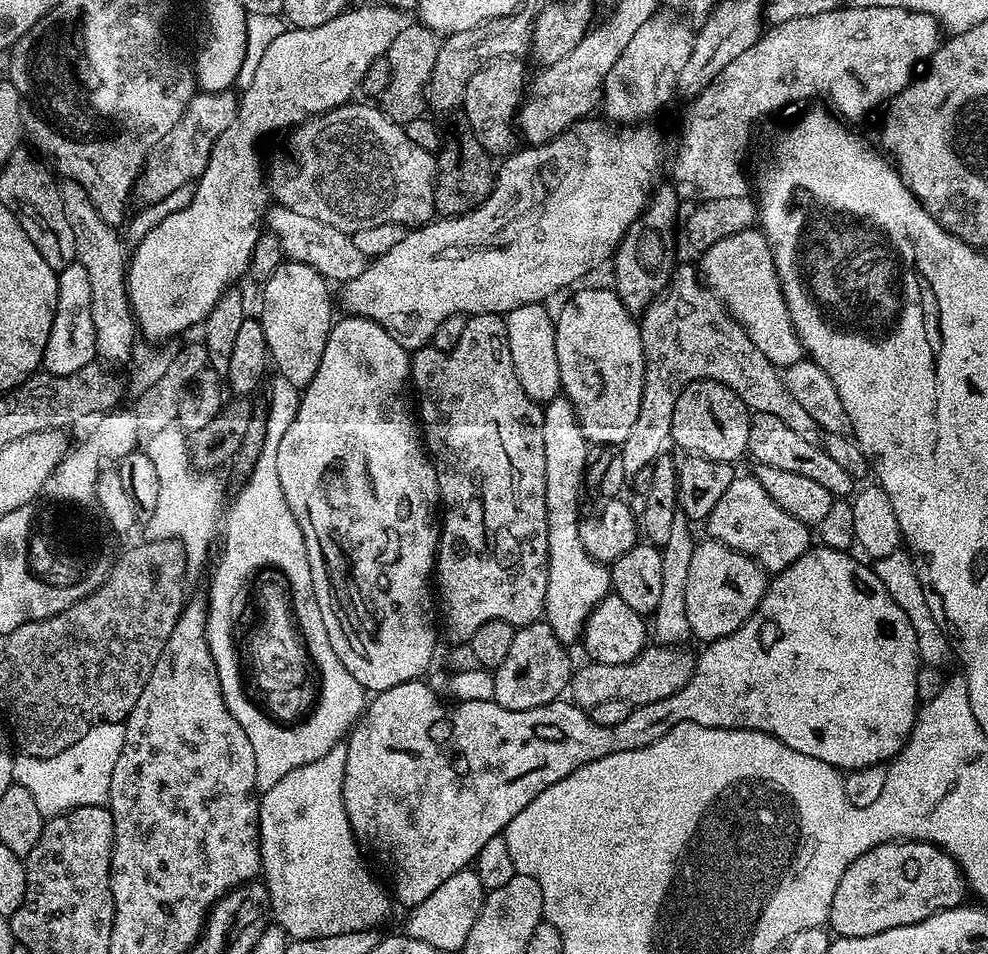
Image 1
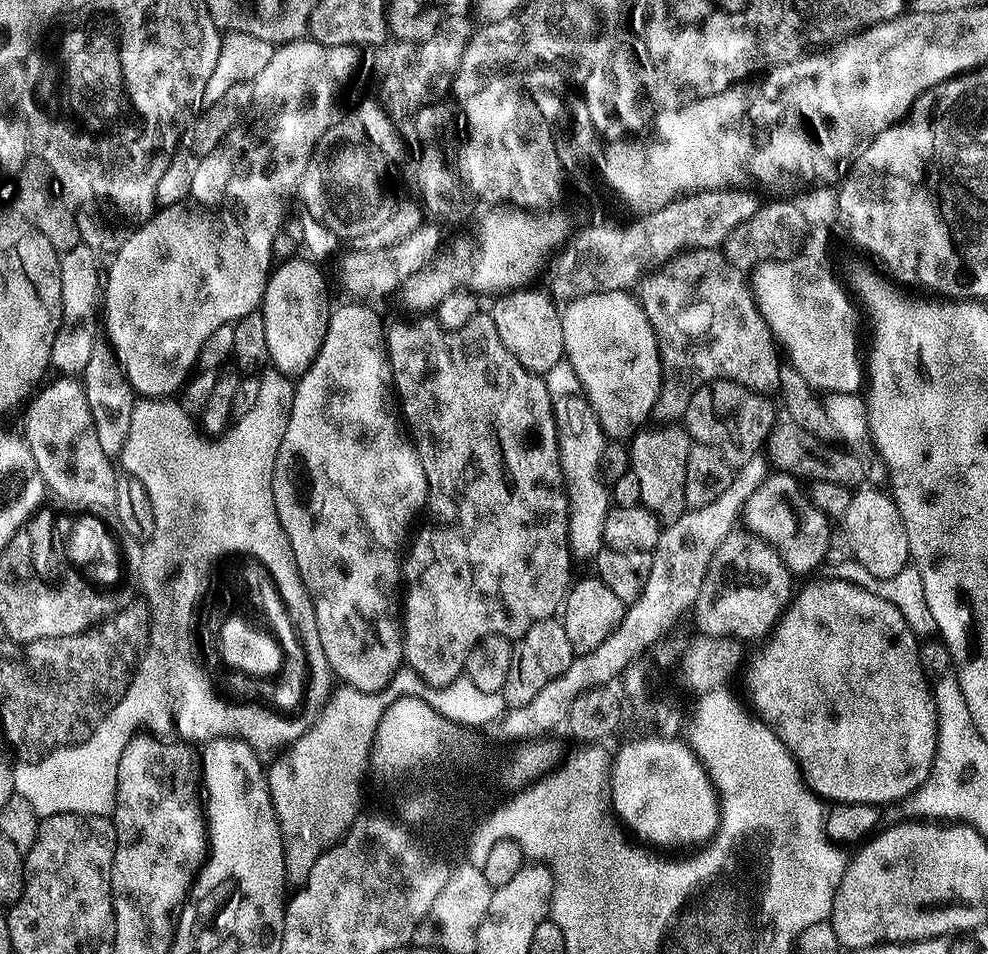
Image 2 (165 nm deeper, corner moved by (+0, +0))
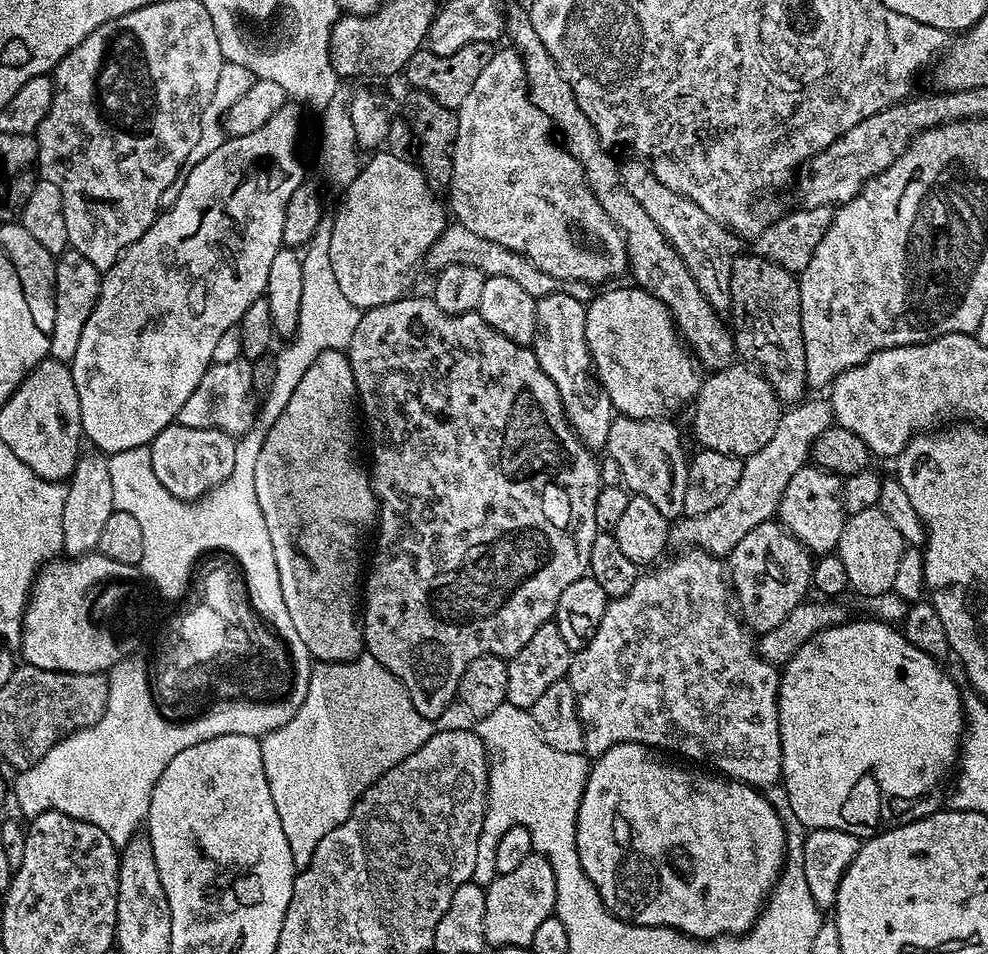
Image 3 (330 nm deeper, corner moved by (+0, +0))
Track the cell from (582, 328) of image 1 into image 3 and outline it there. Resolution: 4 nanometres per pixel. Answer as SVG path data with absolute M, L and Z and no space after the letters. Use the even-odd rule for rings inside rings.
M631 287L612 288L600 297L597 295L587 305L586 342L590 346L596 376L606 394L610 394L613 409L622 416L654 420L663 417L667 408L680 408L695 401L702 383L702 368L682 343L682 337L672 321L672 313L666 305L643 288Z

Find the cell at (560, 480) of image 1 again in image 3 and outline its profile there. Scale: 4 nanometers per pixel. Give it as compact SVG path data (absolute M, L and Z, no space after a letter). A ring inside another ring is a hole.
M557 290L537 299L534 351L538 358L538 366L542 366L550 382L558 386L568 424L586 447L599 450L607 445L614 409L610 402L610 394L606 394L596 376L590 346L586 342L587 313L585 301L572 297L565 290Z

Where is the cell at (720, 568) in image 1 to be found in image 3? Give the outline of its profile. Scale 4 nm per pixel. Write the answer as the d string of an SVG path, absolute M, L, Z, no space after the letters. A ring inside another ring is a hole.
M779 522L754 526L726 557L730 588L739 615L753 633L769 632L778 626L799 604L804 603L812 588L813 553Z

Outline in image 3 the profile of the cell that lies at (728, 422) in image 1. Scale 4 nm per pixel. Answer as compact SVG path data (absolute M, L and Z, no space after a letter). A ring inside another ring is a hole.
M733 362L729 364L727 368L713 371L711 374L703 377L700 385L700 392L696 395L694 401L694 409L695 408L696 413L692 416L692 432L696 435L696 440L700 443L699 447L701 449L709 448L710 450L718 450L718 454L730 454L731 456L747 458L754 455L758 450L762 450L762 446L766 446L766 442L770 442L770 438L774 438L774 430L778 430L778 422L780 421L780 413L782 411L782 402L776 397L774 390L770 386L770 382L759 372L759 370L744 362Z

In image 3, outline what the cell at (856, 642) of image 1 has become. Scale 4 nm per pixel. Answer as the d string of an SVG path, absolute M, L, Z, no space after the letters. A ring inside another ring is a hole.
M866 618L868 620L849 619L847 622L834 626L830 630L822 630L818 634L814 634L814 638L810 638L810 642L806 642L806 646L802 646L802 650L798 650L798 654L794 654L794 658L790 658L790 662L783 665L782 675L780 677L780 701L778 702L778 714L780 715L780 737L782 738L782 787L784 793L788 796L790 802L790 810L796 821L806 830L814 828L825 828L826 830L842 830L849 832L861 838L877 836L879 832L883 832L886 828L897 828L899 824L907 824L912 812L916 808L916 804L912 800L916 800L919 796L927 794L931 788L936 788L950 773L957 767L958 757L960 755L960 745L964 738L964 711L962 710L962 702L960 701L960 685L956 684L946 675L945 669L941 667L937 661L932 660L926 654L922 654L922 650L918 650L904 636L903 631L897 630L891 623L884 623L877 618Z

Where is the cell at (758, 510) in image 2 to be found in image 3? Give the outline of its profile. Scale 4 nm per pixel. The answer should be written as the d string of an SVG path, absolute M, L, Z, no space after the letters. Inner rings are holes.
M806 466L790 478L782 494L779 523L813 554L832 554L840 547L846 513L841 477L825 468Z

